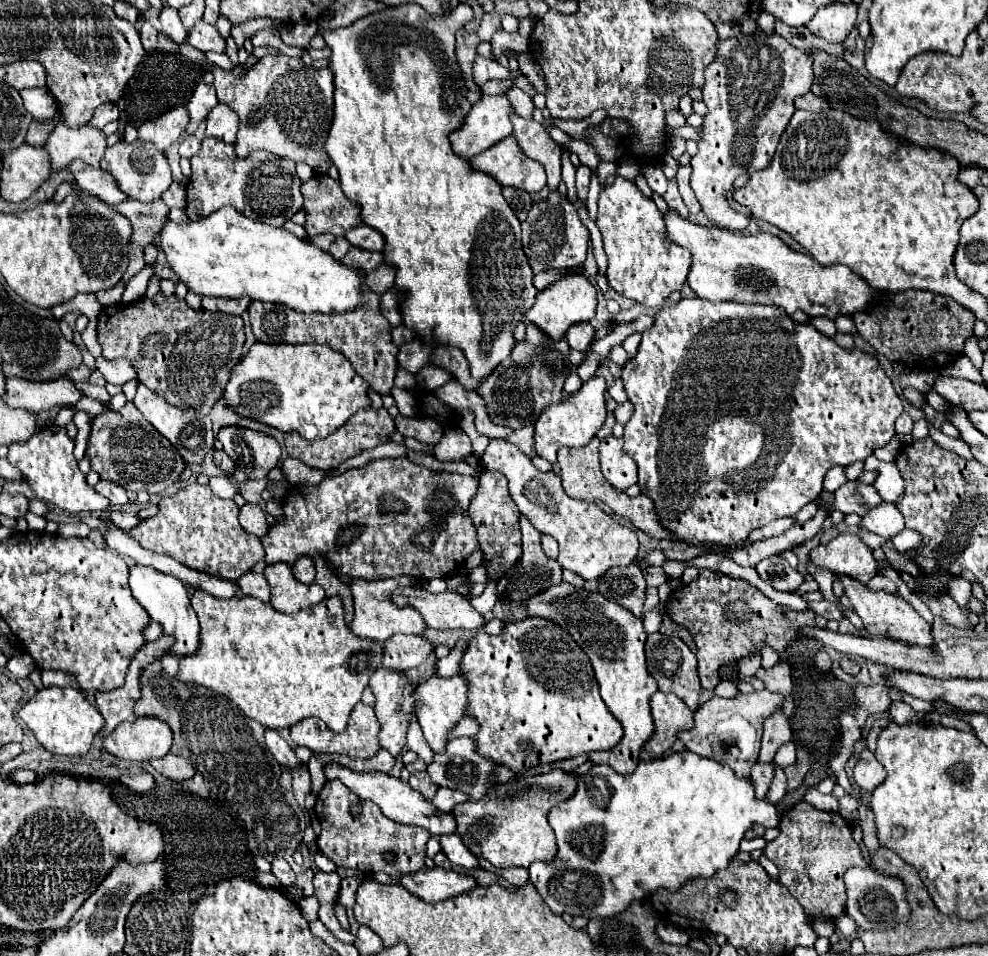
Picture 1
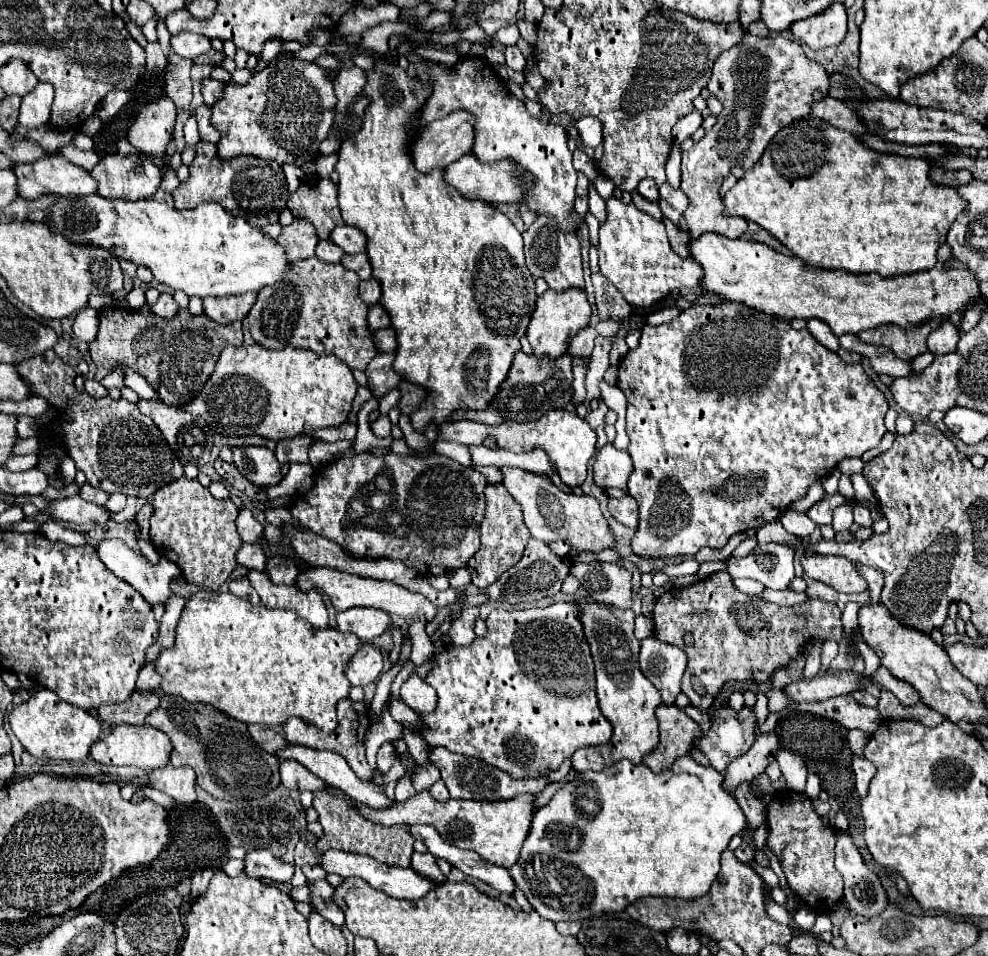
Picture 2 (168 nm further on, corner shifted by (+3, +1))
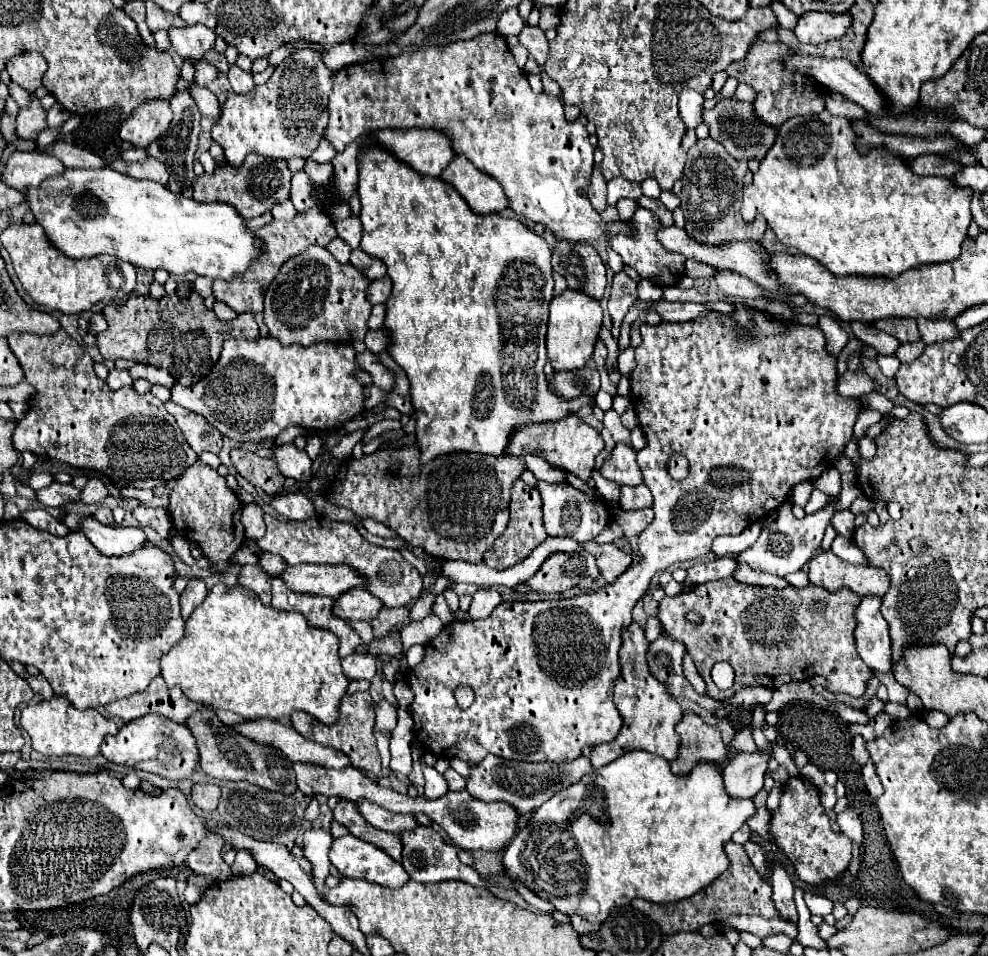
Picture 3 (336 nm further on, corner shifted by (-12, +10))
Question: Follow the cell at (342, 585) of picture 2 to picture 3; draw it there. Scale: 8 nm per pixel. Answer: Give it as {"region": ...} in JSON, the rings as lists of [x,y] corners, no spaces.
{"region":[[[288,566],[280,578],[284,584],[298,594],[316,594],[316,596],[332,596],[362,586],[360,576],[352,572],[350,566]]]}

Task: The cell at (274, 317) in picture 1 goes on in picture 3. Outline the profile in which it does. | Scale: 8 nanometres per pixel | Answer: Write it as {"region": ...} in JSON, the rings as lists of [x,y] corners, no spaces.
{"region":[[[310,246],[306,252],[286,260],[270,282],[264,298],[264,322],[270,336],[282,344],[310,346],[316,342],[352,344],[364,340],[366,320],[372,306],[366,300],[368,280],[352,264],[340,264],[326,248]]]}

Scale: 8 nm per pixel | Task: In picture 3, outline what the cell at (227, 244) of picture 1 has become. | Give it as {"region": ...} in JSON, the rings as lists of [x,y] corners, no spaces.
{"region":[[[66,168],[60,178],[46,178],[46,182],[40,182],[36,190],[28,190],[24,196],[36,222],[44,228],[48,242],[72,260],[110,254],[144,270],[162,268],[176,276],[194,272],[198,276],[230,278],[246,272],[250,262],[260,256],[262,248],[262,242],[246,228],[246,220],[232,206],[222,202],[200,204],[192,198],[170,192],[158,182],[136,180],[112,168]]]}

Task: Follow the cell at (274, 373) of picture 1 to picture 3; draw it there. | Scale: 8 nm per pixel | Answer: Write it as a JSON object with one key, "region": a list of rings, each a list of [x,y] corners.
{"region":[[[276,338],[228,340],[216,366],[192,386],[174,384],[172,400],[208,420],[222,436],[236,442],[264,442],[288,426],[324,432],[336,428],[364,410],[362,386],[352,372],[358,370],[356,350],[350,344],[320,342],[312,346],[284,346]]]}

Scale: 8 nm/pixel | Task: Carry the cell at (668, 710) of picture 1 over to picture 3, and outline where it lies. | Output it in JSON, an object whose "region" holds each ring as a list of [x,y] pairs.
{"region":[[[688,712],[676,726],[676,732],[682,738],[680,754],[670,762],[672,774],[686,776],[698,762],[722,764],[726,760],[726,746],[722,744],[720,730],[704,724],[696,714]]]}

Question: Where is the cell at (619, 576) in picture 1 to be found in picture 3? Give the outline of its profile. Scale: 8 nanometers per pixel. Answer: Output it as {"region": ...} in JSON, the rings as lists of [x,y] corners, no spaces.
{"region":[[[592,540],[584,544],[584,550],[596,556],[598,568],[602,572],[602,578],[606,578],[606,582],[614,582],[632,564],[632,556],[616,548],[614,544],[598,544]]]}

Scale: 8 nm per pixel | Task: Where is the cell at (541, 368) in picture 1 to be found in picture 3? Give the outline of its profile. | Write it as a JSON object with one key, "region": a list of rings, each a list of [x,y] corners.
{"region":[[[582,368],[572,372],[554,372],[550,380],[550,388],[562,398],[576,398],[576,396],[594,396],[600,390],[600,376],[598,370]]]}

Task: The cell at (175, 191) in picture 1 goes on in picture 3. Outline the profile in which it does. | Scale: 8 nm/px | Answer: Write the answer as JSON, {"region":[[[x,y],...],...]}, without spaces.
{"region":[[[166,100],[146,102],[120,126],[120,138],[134,148],[146,148],[152,144],[170,124],[172,110]]]}

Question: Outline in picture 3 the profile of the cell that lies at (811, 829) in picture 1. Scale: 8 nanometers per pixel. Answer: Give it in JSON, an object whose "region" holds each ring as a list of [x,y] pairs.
{"region":[[[790,778],[782,786],[780,806],[770,820],[770,834],[774,844],[790,858],[798,878],[808,884],[822,884],[836,880],[850,866],[852,842],[842,832],[834,832],[826,810],[820,804],[818,788],[806,778]]]}

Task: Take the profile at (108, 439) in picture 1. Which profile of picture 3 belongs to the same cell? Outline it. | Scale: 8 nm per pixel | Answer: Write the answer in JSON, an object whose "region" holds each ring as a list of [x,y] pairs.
{"region":[[[58,330],[50,336],[38,334],[8,334],[6,336],[12,354],[18,358],[24,378],[36,388],[36,394],[28,402],[28,410],[22,420],[18,420],[14,428],[14,448],[18,452],[32,452],[36,456],[48,456],[70,464],[72,468],[94,470],[104,474],[118,486],[130,488],[156,488],[172,478],[184,474],[198,456],[188,446],[182,430],[176,426],[174,418],[166,412],[164,402],[148,394],[138,394],[132,386],[124,386],[118,390],[110,390],[104,380],[100,380],[94,372],[94,360],[90,354],[70,336],[66,330]]]}

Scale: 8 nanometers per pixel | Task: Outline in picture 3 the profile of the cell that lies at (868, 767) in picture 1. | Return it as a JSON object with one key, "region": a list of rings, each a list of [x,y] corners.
{"region":[[[868,762],[868,764],[862,768],[862,780],[864,780],[866,790],[868,790],[868,794],[870,794],[872,798],[878,798],[878,796],[882,794],[882,784],[880,784],[880,778],[878,778],[872,762]]]}

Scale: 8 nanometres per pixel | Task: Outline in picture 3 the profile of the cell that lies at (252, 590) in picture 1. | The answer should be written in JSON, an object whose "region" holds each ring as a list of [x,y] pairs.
{"region":[[[242,566],[238,584],[252,590],[254,594],[258,594],[258,598],[264,604],[270,604],[270,576],[264,570],[260,570],[258,566]]]}

